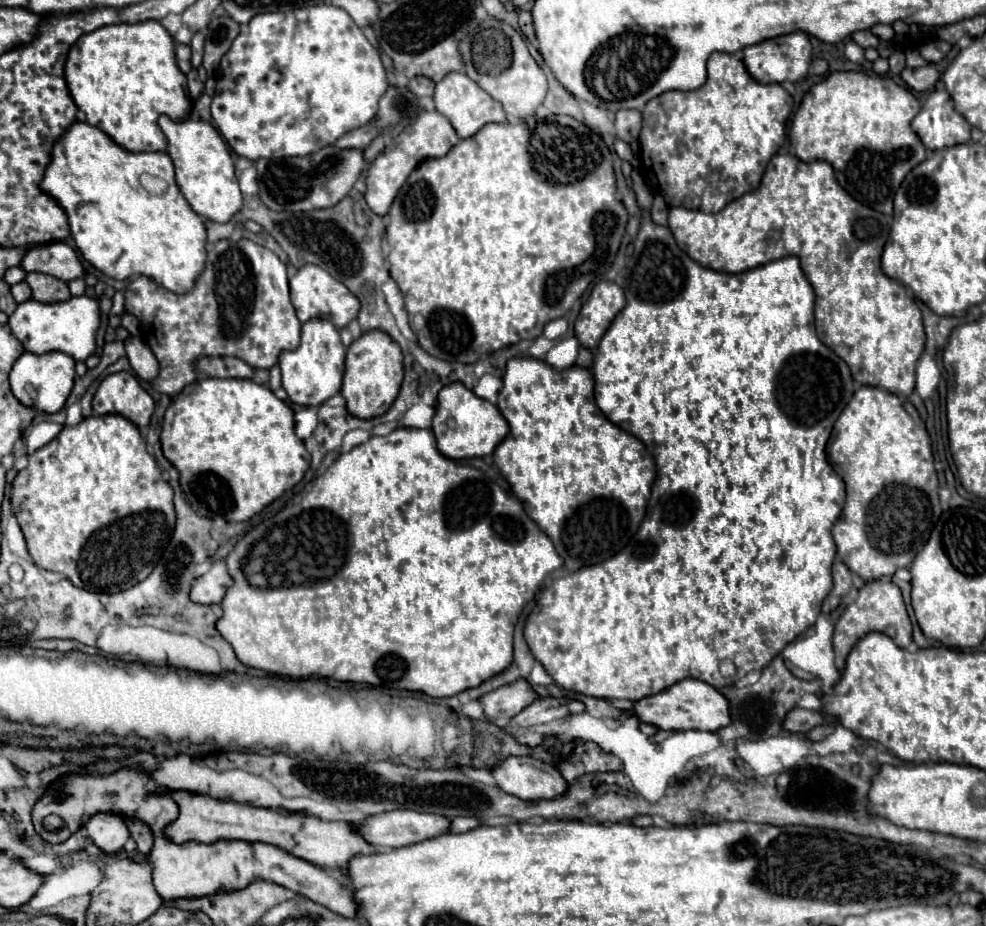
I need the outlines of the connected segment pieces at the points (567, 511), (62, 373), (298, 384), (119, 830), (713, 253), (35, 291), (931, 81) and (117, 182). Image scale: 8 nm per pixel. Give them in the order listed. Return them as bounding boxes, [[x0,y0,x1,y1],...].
[[494,356,657,570],[10,352,74,414],[278,318,344,406],[86,814,130,854],[668,154,926,398],[26,272,70,302],[900,64,938,92],[40,120,206,294]]

